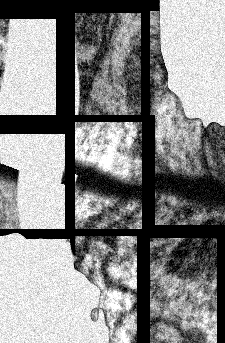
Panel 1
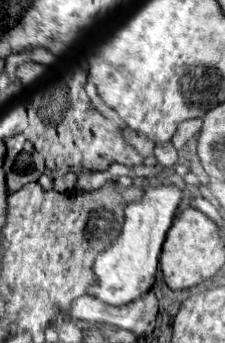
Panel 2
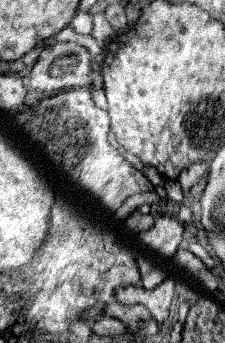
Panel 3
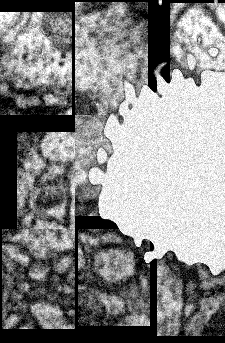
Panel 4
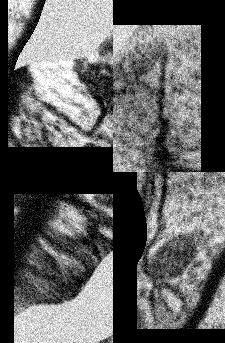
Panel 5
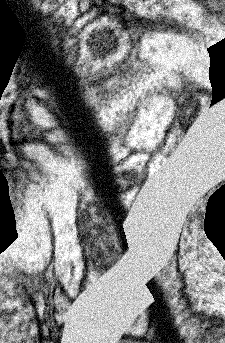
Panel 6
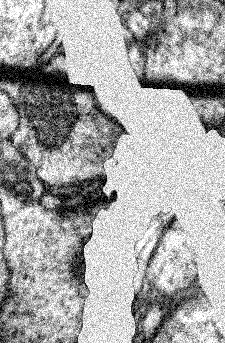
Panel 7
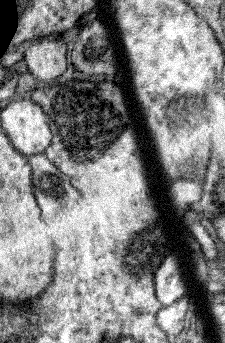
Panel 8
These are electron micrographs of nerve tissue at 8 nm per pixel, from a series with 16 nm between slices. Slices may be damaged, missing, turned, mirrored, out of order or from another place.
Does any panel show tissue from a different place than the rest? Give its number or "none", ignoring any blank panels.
1

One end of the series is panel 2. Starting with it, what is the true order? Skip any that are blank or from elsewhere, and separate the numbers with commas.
2, 4, 3, 5, 6, 8, 7

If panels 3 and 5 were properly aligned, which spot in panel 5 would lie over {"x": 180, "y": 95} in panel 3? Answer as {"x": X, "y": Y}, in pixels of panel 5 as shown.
{"x": 202, "y": 226}

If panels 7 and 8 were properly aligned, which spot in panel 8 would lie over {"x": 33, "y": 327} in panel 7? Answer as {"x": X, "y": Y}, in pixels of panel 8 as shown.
{"x": 81, "y": 311}

